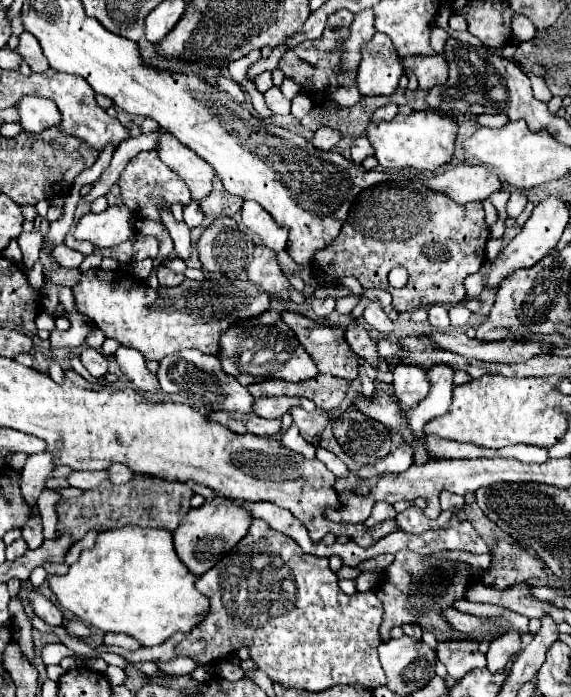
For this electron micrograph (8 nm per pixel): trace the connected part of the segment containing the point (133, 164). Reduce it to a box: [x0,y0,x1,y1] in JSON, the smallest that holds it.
[118,151,190,221]

